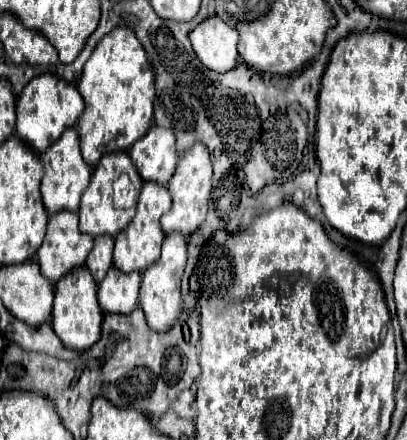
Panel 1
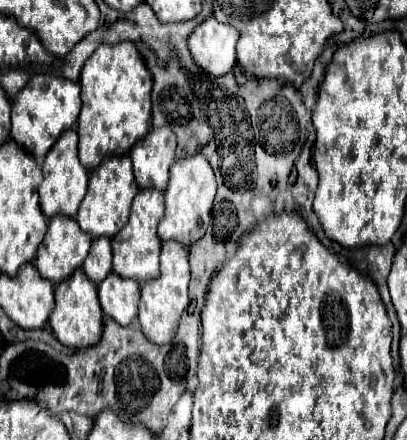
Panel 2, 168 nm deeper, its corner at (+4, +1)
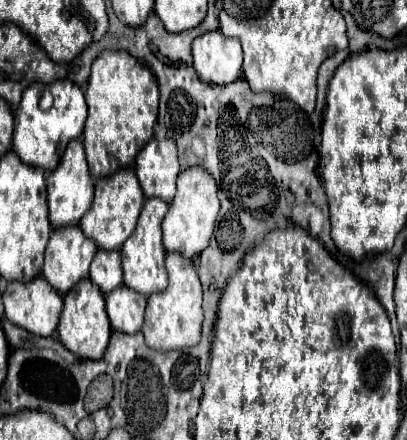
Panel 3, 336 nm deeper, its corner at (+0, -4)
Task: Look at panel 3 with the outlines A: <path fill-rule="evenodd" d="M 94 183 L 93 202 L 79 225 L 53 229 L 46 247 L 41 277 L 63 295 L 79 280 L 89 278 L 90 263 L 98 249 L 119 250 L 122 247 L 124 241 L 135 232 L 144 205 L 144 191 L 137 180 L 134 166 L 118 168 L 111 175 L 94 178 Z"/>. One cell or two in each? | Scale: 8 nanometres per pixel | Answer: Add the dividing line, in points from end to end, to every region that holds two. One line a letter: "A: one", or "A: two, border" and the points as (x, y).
A: two, border (79, 225), (81, 231), (88, 238), (93, 239), (99, 248)

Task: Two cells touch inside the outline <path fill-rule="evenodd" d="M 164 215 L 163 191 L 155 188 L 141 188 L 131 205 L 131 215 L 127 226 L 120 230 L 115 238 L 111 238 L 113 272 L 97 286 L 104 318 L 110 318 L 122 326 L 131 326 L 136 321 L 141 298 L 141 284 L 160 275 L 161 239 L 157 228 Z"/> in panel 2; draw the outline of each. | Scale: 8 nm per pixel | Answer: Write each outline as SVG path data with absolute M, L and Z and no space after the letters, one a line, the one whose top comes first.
M155 188L140 189L131 205L131 215L127 226L111 238L113 252L113 272L124 279L134 279L143 284L149 279L160 275L159 258L161 254L161 239L157 233L158 224L165 215L165 200L163 191Z
M112 272L97 286L98 298L104 318L122 326L131 326L139 312L141 284L124 279Z

